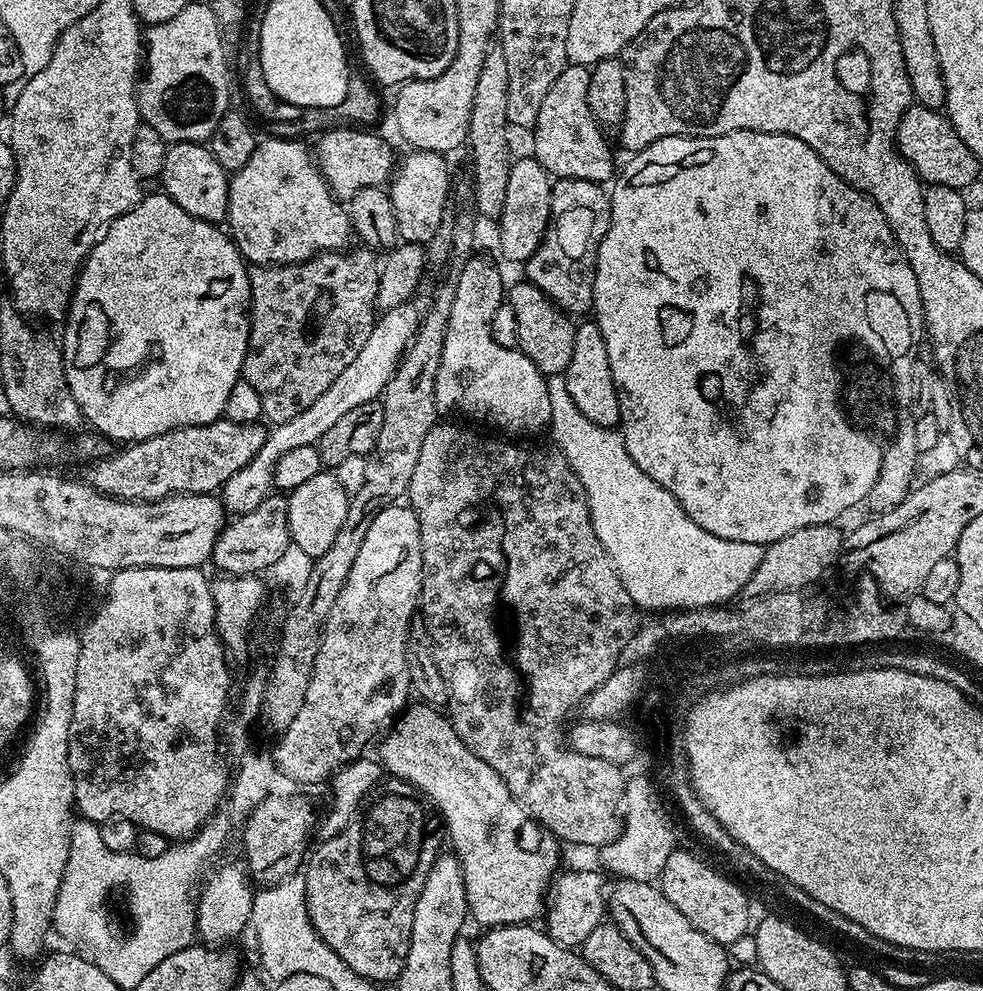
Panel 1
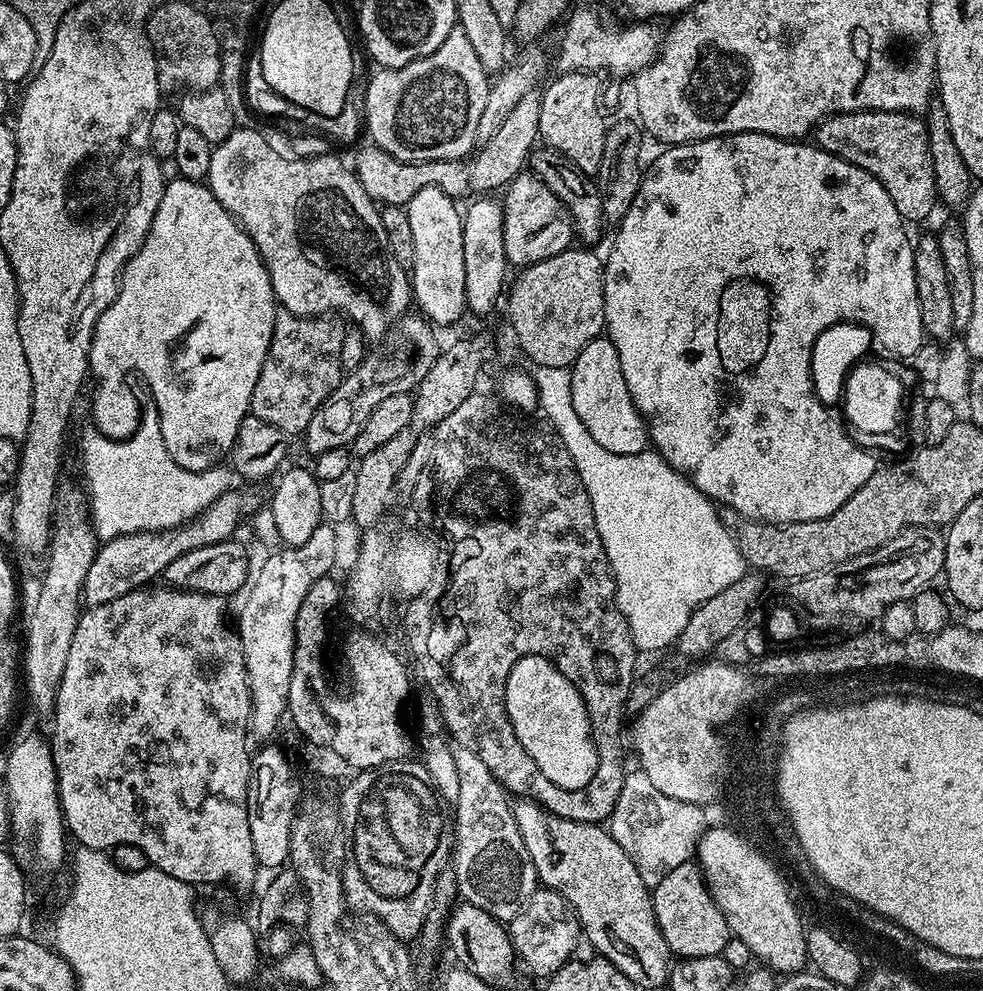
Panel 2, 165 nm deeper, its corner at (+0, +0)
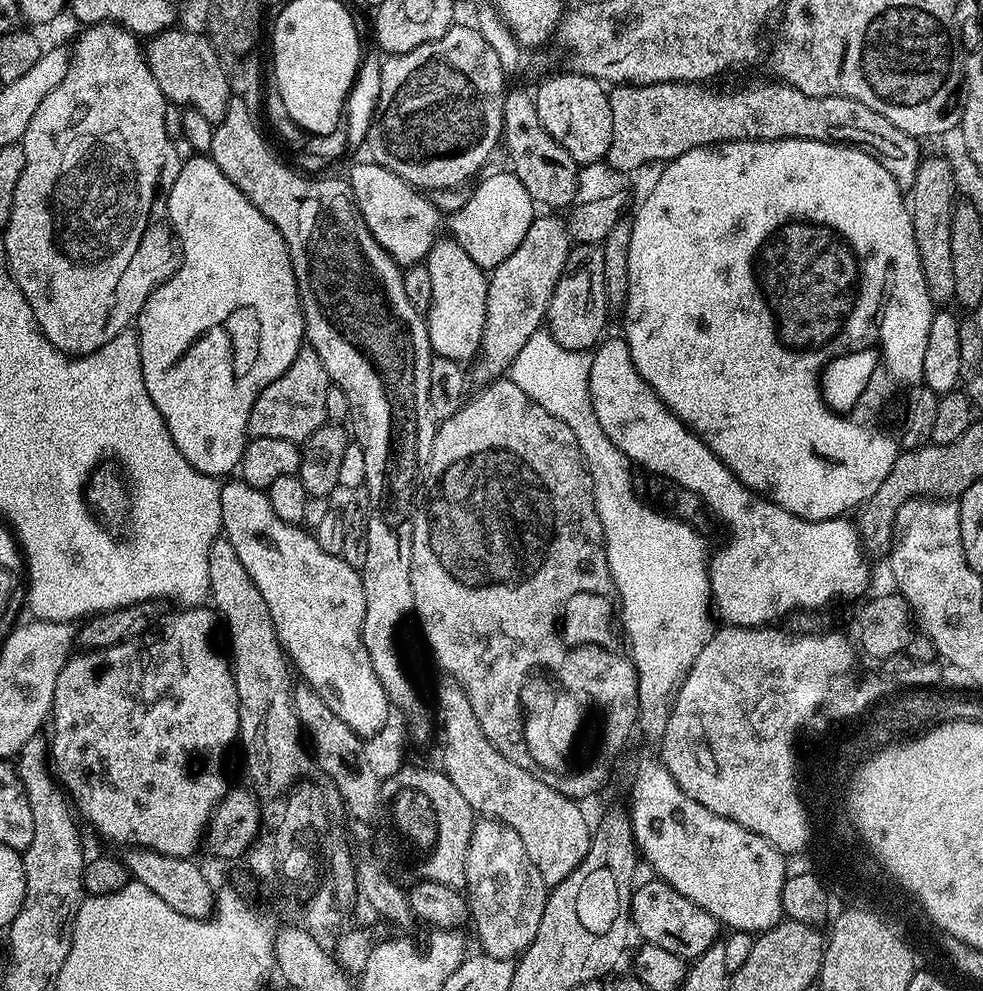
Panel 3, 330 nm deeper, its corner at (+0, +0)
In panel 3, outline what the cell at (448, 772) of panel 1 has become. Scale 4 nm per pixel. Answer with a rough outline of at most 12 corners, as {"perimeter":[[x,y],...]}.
{"perimeter":[[221,483],[223,539],[299,677],[357,736],[390,701],[363,575]]}

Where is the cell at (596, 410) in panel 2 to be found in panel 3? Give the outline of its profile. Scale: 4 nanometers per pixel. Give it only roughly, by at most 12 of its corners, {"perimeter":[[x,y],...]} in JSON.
{"perimeter":[[591,353],[602,434],[698,494],[732,537],[707,561],[725,625],[863,597],[848,518],[751,492],[638,374]]}

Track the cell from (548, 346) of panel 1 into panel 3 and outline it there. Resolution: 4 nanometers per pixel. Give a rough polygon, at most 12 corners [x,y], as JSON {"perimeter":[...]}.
{"perimeter":[[576,244],[546,331],[588,352],[610,315],[601,245]]}

